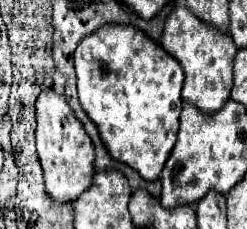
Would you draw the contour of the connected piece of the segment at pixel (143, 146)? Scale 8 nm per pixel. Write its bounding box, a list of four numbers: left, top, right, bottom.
[77,25,183,181]

